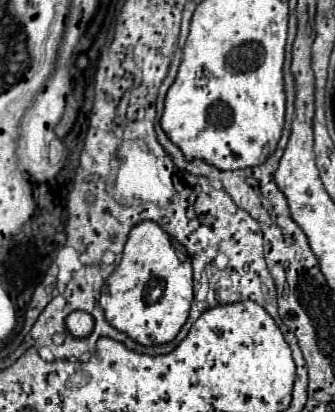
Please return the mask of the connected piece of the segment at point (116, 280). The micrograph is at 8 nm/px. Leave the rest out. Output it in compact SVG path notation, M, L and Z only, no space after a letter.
M153 221L135 225L125 243L123 259L109 275L101 293L99 305L105 311L105 319L141 345L161 345L177 337L187 321L191 301L193 271L185 247L177 245L173 237Z

